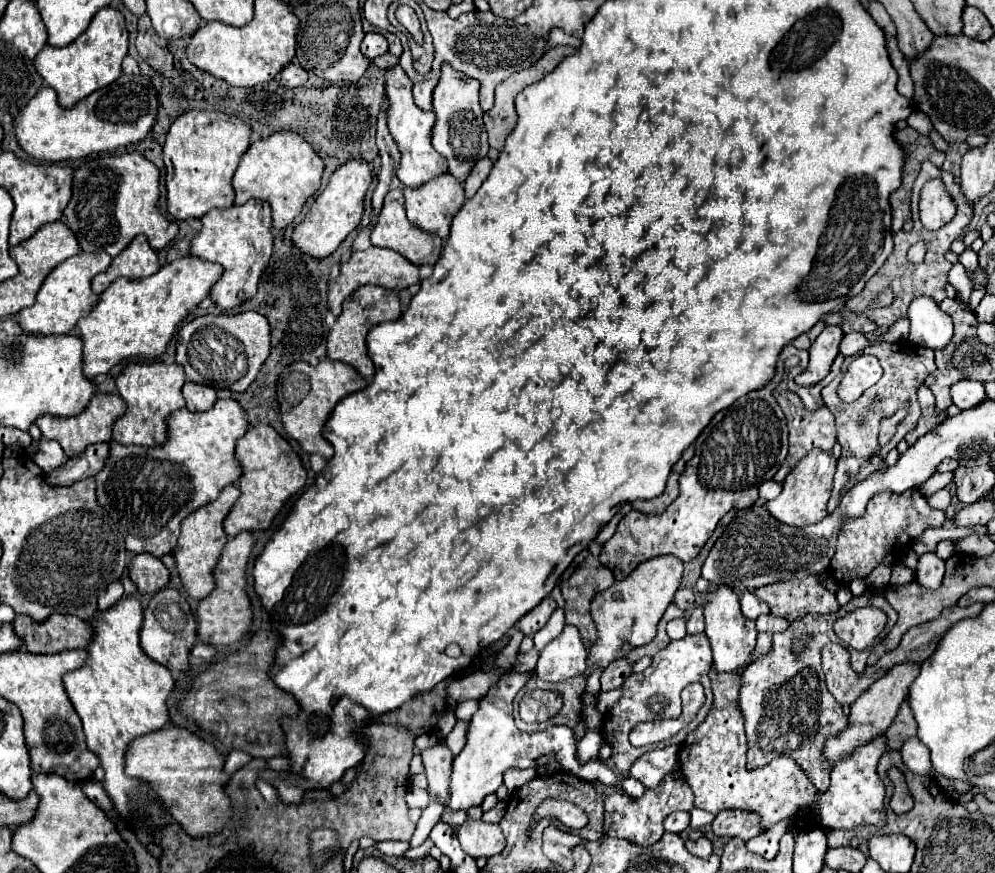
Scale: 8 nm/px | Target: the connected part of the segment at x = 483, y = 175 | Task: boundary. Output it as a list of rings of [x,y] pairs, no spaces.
[[[482,158],[476,162],[474,170],[470,172],[470,178],[464,182],[464,192],[466,192],[466,198],[472,198],[476,194],[476,190],[482,186],[482,182],[488,178],[492,170],[492,160],[490,158]]]

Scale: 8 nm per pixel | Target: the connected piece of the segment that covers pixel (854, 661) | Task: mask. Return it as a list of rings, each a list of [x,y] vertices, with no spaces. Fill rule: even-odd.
[[[848,647],[847,650],[850,653],[852,669],[856,674],[862,674],[864,668],[866,668],[866,658],[868,658],[868,654],[870,654],[870,648],[866,648],[866,650],[862,650],[862,652],[858,652],[858,650],[854,650],[854,648],[850,647]]]

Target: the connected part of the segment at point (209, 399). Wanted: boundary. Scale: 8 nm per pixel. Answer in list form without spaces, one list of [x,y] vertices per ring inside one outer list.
[[[186,382],[182,388],[182,394],[186,400],[186,408],[194,410],[194,412],[210,410],[216,402],[216,390],[210,386],[202,386],[202,384]]]

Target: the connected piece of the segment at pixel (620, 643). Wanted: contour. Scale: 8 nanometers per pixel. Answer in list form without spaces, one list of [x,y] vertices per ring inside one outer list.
[[[662,556],[662,558],[652,558],[650,562],[642,562],[630,574],[628,578],[614,582],[608,590],[598,592],[590,604],[590,614],[596,624],[596,634],[598,638],[592,642],[592,648],[588,652],[586,660],[586,672],[584,676],[590,676],[594,668],[604,670],[610,662],[622,658],[628,654],[632,648],[648,644],[656,636],[656,626],[666,612],[668,604],[674,600],[674,594],[680,586],[682,580],[682,570],[684,564],[678,562],[676,558]]]

